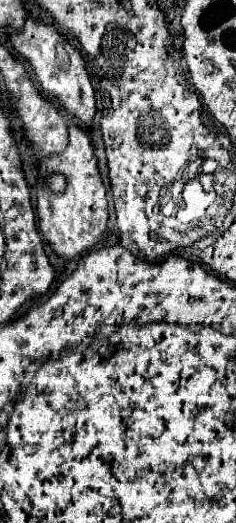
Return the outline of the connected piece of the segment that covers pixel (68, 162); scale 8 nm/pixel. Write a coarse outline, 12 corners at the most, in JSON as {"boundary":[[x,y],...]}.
{"boundary":[[89,137],[43,161],[67,191],[37,189],[39,229],[63,261],[107,227],[107,191]]}

